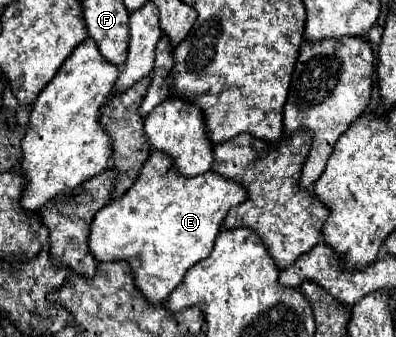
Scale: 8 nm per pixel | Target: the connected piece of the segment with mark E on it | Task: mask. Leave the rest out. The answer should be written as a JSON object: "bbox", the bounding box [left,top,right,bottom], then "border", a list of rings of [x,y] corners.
{"bbox":[88,152,244,306],"border":[[[152,152],[136,184],[94,216],[88,248],[98,264],[126,260],[132,266],[136,288],[144,300],[154,306],[164,304],[182,282],[186,270],[212,252],[228,210],[244,200],[244,186],[214,172],[194,178],[178,176],[166,154]]]}

